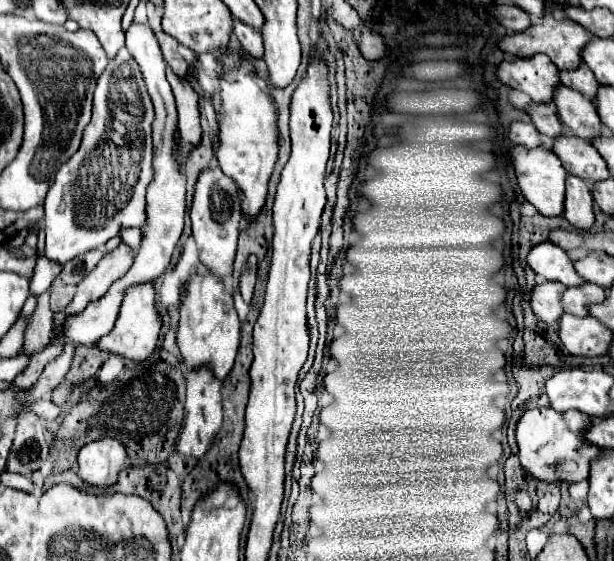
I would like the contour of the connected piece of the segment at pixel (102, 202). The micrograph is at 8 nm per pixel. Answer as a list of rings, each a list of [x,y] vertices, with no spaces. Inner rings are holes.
[[[126,46],[122,47],[113,61],[109,61],[107,69],[101,73],[93,97],[93,117],[91,123],[83,131],[81,147],[55,175],[55,183],[47,191],[45,199],[45,225],[47,225],[47,241],[43,255],[49,261],[67,263],[75,255],[83,251],[91,251],[103,247],[111,237],[115,237],[123,227],[141,227],[145,215],[145,189],[151,181],[151,161],[153,161],[153,145],[151,145],[151,123],[153,123],[153,107],[147,95],[147,87],[143,83],[143,75],[139,65],[131,57]]]

